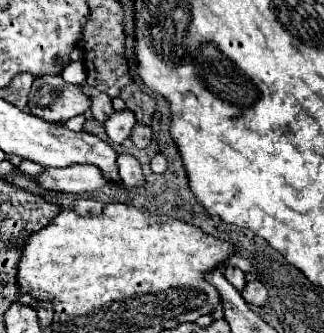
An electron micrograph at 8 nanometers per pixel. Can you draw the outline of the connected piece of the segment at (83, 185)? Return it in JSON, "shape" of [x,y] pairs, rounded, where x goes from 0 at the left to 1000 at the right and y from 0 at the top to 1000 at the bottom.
{"shape":[[[228,492],[210,505],[148,505],[105,541],[136,571],[191,583],[290,577],[309,559],[333,553],[296,498],[253,498],[253,492]]]}

